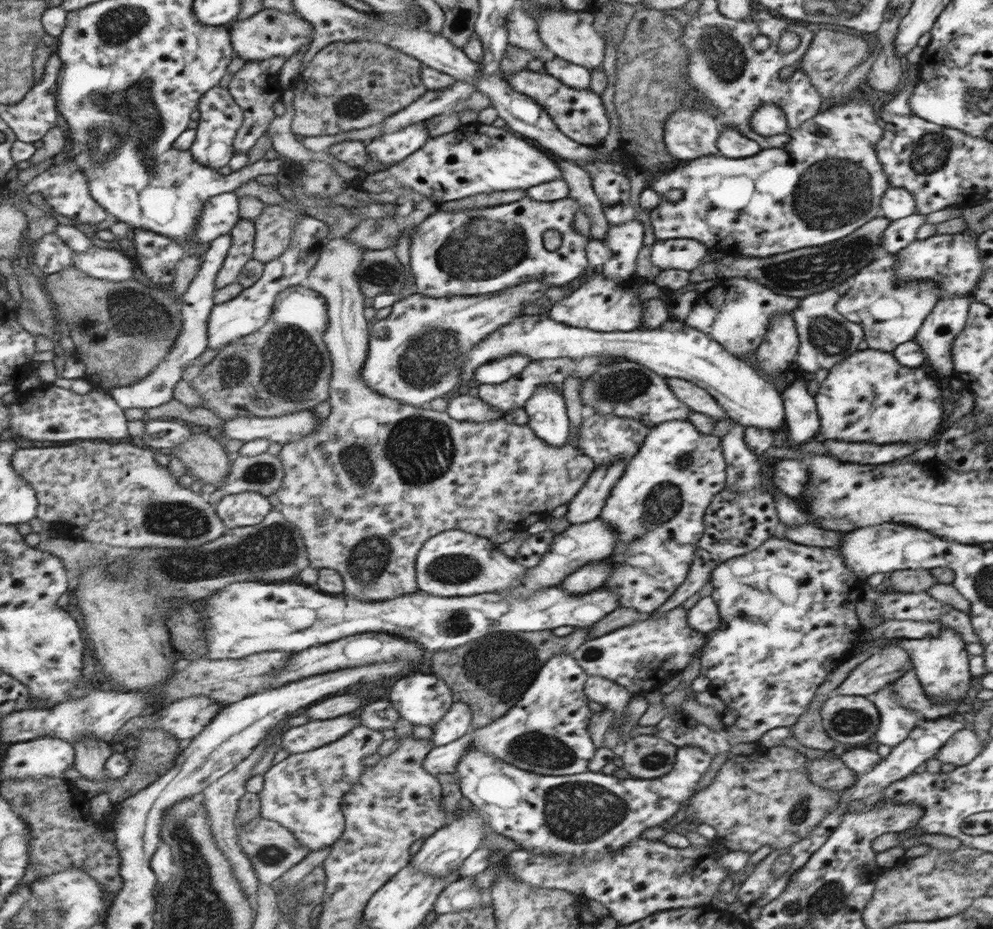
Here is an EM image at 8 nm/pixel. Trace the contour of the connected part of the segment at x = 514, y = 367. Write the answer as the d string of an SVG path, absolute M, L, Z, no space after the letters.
M512 353L504 357L486 361L476 369L474 384L502 384L513 376L520 375L532 362L522 353Z

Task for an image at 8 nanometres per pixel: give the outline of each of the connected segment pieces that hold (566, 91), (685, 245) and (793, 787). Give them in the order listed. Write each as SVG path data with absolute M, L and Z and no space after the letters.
M524 69L519 72L502 73L500 76L515 92L532 98L541 108L544 108L556 126L568 138L596 148L608 136L610 118L606 114L601 96L588 88L587 90L575 90L544 71L531 72L529 69Z
M670 239L652 245L651 261L660 269L694 270L702 265L706 253L710 251L702 241L694 239Z
M784 745L770 747L761 756L728 756L721 760L721 764L716 768L715 774L705 783L704 788L693 795L692 800L690 800L690 804L688 804L688 808L686 808L686 812L684 812L683 815L690 816L690 814L694 814L702 824L713 826L717 831L715 836L716 839L714 841L728 851L742 850L753 854L761 846L766 845L769 845L772 850L790 847L790 845L796 843L796 841L802 840L802 837L810 835L810 831L814 831L814 827L818 826L818 824L822 822L822 819L825 819L826 815L830 814L830 811L834 811L834 808L838 807L838 801L840 798L840 793L834 794L831 791L824 791L822 788L819 788L820 786L814 784L814 782L810 780L810 776L806 774L806 763L808 763L808 761L810 761L808 758L794 750L792 747Z

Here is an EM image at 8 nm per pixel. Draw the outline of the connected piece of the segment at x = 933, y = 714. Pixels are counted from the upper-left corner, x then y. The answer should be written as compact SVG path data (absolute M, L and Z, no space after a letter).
M912 668L906 670L897 680L892 683L892 691L896 691L896 697L900 697L900 703L908 706L908 709L916 711L922 715L923 720L932 720L948 716L951 712L963 710L963 704L948 704L948 706L938 706L934 700L926 696L925 689L922 688L921 681L918 680L917 673Z

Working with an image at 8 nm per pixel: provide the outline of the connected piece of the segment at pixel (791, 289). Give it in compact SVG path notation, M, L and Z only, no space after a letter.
M885 216L873 218L849 236L844 236L843 239L840 238L822 246L775 254L768 258L742 257L726 252L724 257L716 260L716 274L724 279L734 278L734 276L741 279L750 278L760 281L762 285L766 285L776 293L781 293L782 296L801 299L810 294L835 288L846 280L851 281L860 269L881 258L883 253L880 240L882 240L882 232L888 228L890 222L891 220Z

